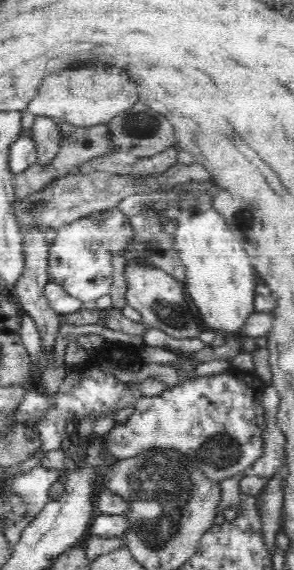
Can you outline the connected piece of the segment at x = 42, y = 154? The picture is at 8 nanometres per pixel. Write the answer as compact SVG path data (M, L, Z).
M37 116L30 128L30 140L35 146L39 164L47 164L56 157L62 143L62 132L56 118Z

